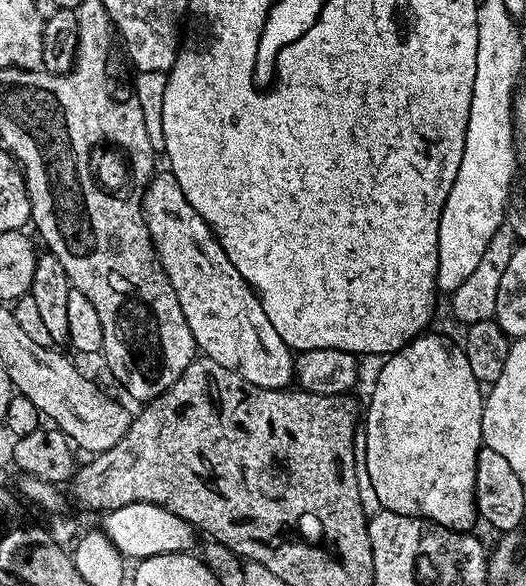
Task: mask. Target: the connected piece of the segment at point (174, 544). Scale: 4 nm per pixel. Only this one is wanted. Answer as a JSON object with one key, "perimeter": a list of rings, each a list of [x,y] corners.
{"perimeter":[[[153,503],[122,505],[122,509],[107,512],[103,519],[104,534],[116,547],[117,552],[128,561],[139,561],[170,553],[188,553],[193,550],[196,539],[198,540],[196,528],[182,521],[182,517],[170,513],[170,509],[162,509]]]}

